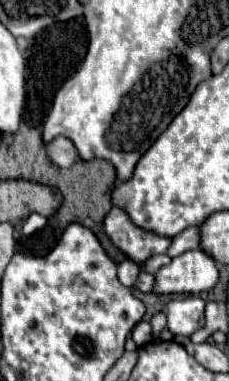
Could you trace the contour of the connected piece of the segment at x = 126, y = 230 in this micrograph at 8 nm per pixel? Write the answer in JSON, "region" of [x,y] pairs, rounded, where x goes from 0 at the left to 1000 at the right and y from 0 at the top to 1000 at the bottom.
{"region":[[[493,543],[459,570],[459,606],[502,638],[502,648],[520,648],[590,690],[624,690],[659,669],[721,664],[747,643],[747,627],[590,596],[546,564],[546,554],[511,543]]]}

